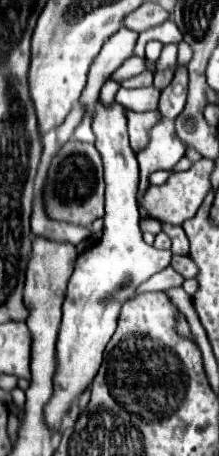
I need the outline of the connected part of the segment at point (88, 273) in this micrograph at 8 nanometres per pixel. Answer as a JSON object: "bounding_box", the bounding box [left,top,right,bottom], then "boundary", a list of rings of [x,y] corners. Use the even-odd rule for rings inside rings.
{"bounding_box":[46,103,172,431],"boundary":[[[114,103],[112,107],[104,109],[98,105],[92,129],[96,133],[96,149],[102,155],[106,179],[104,235],[92,249],[78,255],[72,277],[68,281],[66,301],[62,305],[62,320],[56,343],[54,397],[46,405],[46,423],[56,431],[60,429],[60,419],[70,409],[72,401],[84,389],[88,389],[90,381],[98,373],[104,349],[114,335],[122,303],[134,297],[134,291],[142,281],[162,271],[172,261],[172,251],[158,251],[152,245],[146,245],[142,239],[136,203],[139,165],[128,143],[124,107]]]}

